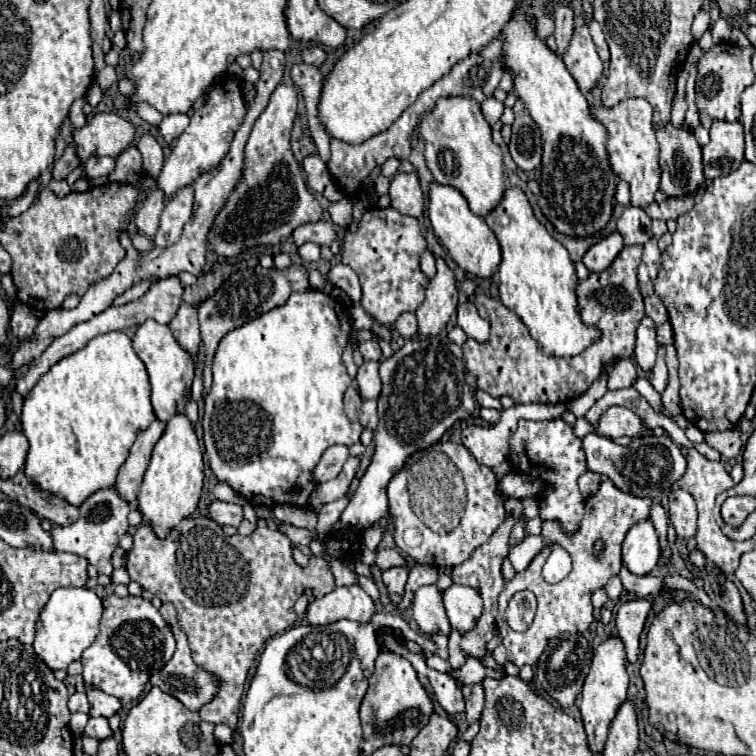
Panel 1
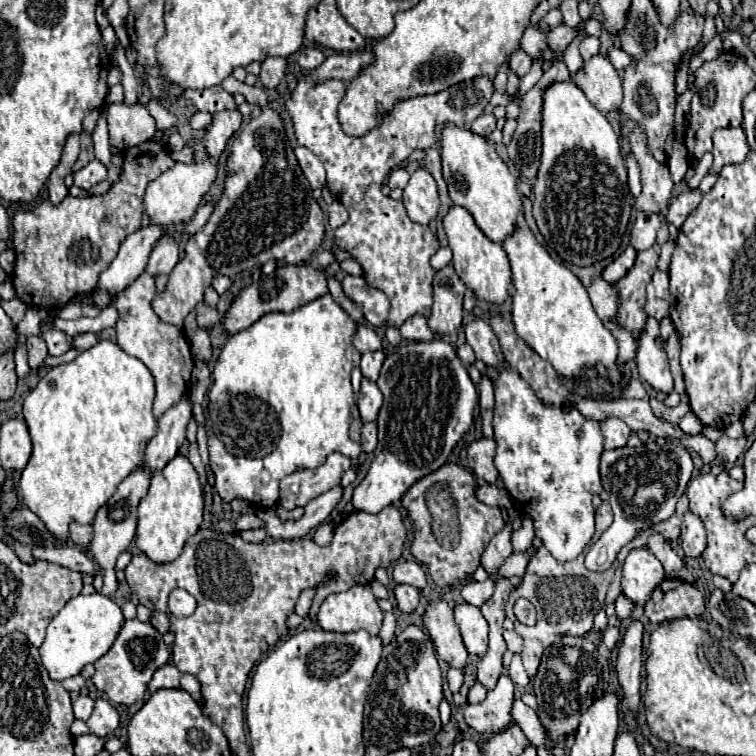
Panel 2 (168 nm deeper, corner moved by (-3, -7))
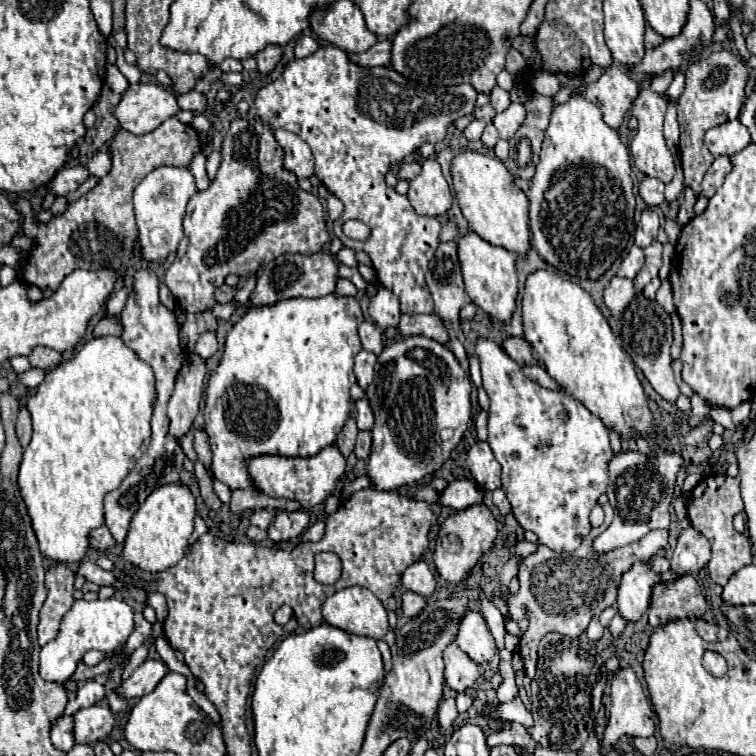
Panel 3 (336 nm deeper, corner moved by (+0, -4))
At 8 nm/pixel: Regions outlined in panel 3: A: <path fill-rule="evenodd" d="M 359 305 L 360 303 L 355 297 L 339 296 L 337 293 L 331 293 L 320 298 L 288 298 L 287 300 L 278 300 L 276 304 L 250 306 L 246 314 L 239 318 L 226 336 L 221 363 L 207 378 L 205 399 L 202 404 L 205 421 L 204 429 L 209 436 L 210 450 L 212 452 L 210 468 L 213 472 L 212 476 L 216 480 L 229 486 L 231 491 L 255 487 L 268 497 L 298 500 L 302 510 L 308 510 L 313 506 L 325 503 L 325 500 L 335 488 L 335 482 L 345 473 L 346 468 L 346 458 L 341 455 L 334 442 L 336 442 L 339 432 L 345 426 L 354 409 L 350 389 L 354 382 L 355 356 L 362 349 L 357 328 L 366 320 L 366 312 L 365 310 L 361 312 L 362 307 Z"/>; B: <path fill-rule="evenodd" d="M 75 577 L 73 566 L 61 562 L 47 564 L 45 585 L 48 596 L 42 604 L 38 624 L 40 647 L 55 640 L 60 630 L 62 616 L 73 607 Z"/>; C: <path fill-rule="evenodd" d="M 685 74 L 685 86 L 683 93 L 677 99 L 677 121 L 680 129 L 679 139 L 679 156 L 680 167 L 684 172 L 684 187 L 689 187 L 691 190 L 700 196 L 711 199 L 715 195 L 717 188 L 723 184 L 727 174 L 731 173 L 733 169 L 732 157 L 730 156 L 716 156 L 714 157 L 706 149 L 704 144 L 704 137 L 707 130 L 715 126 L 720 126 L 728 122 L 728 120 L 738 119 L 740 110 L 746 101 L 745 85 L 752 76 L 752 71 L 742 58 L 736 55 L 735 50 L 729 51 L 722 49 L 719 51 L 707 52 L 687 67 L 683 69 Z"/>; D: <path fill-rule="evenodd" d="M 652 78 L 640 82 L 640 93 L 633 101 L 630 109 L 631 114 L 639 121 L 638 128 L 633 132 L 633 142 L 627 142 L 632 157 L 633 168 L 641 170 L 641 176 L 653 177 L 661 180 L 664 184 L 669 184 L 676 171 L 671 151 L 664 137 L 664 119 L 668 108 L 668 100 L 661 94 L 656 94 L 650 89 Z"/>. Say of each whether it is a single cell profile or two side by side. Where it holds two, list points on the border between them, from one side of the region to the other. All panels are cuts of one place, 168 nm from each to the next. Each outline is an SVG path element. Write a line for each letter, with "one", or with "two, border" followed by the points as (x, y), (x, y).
A: two, border (333, 442), (308, 456), (253, 455), (245, 462), (253, 486)
B: one
C: two, border (714, 157), (702, 178), (700, 194)
D: one

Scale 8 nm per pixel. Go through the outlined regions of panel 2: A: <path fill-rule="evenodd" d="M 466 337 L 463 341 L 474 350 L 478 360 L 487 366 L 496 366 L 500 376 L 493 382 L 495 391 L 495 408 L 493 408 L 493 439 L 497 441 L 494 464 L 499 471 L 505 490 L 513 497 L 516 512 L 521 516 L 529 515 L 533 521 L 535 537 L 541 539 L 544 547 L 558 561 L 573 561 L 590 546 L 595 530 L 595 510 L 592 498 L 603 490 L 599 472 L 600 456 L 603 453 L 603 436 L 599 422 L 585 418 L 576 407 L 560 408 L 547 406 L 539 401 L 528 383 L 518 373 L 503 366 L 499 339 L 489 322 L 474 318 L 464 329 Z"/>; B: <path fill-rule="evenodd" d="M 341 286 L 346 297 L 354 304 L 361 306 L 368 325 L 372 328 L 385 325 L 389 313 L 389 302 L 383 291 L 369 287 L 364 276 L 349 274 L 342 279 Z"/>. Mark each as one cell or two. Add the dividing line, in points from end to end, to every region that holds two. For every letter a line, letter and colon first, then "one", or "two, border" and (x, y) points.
A: one
B: one

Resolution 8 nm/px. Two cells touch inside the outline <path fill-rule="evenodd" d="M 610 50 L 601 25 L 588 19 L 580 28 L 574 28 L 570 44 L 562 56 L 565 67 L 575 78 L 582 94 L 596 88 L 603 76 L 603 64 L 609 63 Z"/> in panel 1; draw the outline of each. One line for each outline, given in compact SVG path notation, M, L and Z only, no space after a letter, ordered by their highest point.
M588 19L587 23L589 24L589 30L593 39L593 43L595 43L597 54L599 54L599 57L603 63L609 63L610 50L607 42L605 41L605 36L603 35L601 25L594 19Z
M587 21L580 28L574 28L562 60L571 76L575 78L582 94L587 94L596 88L603 76L604 63L597 54Z

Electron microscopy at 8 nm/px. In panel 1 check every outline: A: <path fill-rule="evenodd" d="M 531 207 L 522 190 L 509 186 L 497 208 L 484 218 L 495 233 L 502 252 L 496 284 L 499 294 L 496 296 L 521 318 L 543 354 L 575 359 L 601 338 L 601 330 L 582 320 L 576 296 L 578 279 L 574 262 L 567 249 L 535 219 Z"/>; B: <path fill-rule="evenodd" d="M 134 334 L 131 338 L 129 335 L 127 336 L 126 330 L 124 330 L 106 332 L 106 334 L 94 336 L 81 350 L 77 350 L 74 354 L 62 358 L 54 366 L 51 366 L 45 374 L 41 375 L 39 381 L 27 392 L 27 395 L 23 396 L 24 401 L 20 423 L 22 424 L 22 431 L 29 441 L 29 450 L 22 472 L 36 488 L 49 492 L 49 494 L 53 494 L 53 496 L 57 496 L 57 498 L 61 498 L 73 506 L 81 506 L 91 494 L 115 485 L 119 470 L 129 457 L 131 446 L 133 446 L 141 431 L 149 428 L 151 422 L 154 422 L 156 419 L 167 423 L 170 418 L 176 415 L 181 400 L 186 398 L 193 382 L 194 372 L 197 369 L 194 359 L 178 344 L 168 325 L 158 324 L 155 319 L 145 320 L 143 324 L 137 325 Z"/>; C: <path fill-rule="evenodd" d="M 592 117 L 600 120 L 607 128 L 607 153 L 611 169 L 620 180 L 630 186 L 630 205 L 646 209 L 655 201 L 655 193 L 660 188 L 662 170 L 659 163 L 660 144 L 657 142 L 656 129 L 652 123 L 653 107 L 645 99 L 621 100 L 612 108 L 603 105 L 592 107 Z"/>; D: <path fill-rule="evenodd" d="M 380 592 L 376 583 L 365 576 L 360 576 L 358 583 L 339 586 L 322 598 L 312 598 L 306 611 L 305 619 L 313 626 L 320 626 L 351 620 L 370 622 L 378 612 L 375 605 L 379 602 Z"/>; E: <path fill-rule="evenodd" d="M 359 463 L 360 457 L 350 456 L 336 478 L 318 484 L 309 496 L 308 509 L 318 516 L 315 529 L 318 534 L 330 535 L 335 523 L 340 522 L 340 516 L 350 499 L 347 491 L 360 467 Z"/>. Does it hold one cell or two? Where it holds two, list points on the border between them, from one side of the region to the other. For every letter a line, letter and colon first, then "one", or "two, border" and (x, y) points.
A: one
B: two, border (132, 338), (132, 349), (141, 360), (148, 375), (150, 383), (149, 398), (156, 418)
C: one
D: two, border (357, 584), (366, 593), (374, 603)
E: two, border (346, 495), (325, 503), (317, 513)

